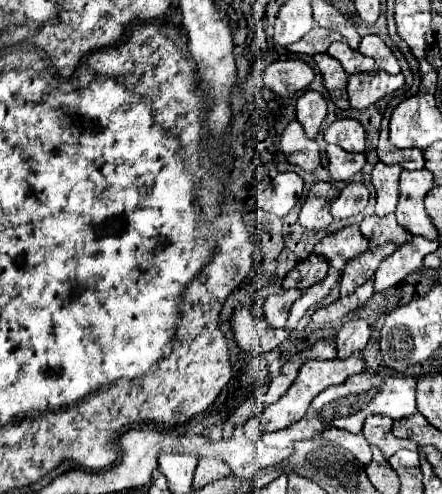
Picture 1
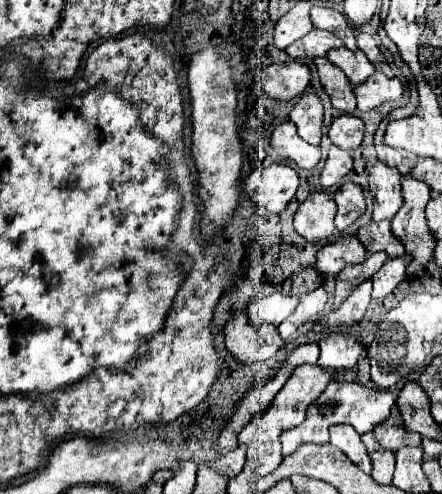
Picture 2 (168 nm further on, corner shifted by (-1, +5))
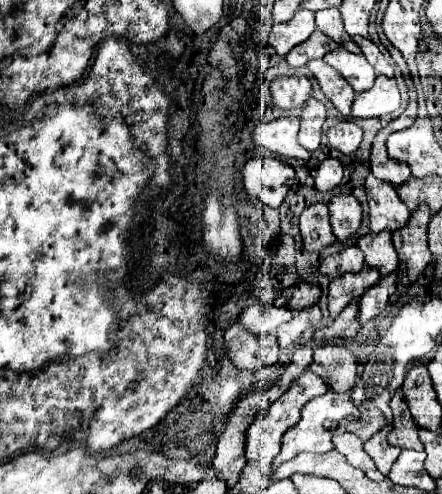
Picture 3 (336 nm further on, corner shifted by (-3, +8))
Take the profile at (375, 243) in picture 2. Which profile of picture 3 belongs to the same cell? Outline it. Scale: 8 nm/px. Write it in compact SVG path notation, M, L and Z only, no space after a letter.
M380 232L380 234L366 234L358 238L358 248L364 252L366 266L378 268L380 276L388 276L398 268L398 254L392 246L392 234Z

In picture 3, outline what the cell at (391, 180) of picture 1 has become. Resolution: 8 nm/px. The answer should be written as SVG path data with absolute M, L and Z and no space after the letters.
M372 174L366 178L366 198L368 198L368 220L372 232L394 232L410 220L410 210L398 198L396 190L382 180L376 180Z

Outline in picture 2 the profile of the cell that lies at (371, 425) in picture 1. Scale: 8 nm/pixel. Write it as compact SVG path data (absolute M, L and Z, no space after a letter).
M394 411L384 423L376 425L372 433L374 433L376 441L384 449L390 449L390 451L396 451L404 445L420 445L420 441L422 441L422 437L418 433L410 433L404 429L398 411Z

